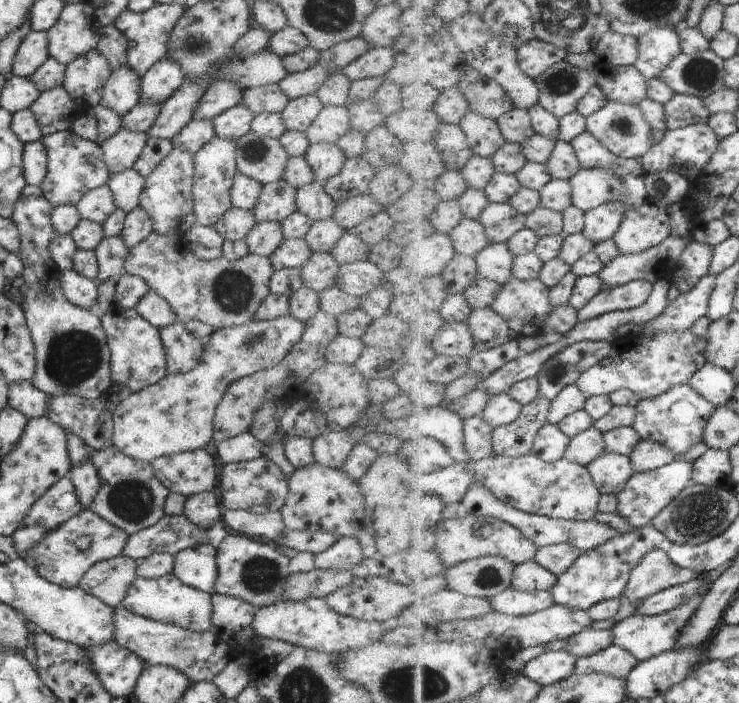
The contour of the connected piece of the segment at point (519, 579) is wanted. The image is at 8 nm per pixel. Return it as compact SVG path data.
M534 560L517 565L513 572L512 587L522 592L537 593L551 591L558 581L557 575Z

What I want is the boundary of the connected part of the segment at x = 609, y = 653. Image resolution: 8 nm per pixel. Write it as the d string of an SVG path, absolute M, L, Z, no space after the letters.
M614 644L598 654L579 658L576 674L602 673L628 679L640 663L631 650Z

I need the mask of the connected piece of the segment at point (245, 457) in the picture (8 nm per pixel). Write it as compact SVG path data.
M250 431L236 436L236 438L229 438L224 442L218 442L216 444L216 452L222 463L236 464L241 462L248 462L263 456L262 448L265 446L260 444Z

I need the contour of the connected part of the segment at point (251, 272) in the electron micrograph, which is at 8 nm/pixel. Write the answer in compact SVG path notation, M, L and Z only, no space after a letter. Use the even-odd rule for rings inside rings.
M152 231L144 242L128 250L124 258L124 271L138 275L151 290L167 300L184 324L198 320L217 331L254 321L260 303L270 294L268 284L275 270L270 258L250 253L234 262L224 256L204 262L184 244L176 244L174 240Z

